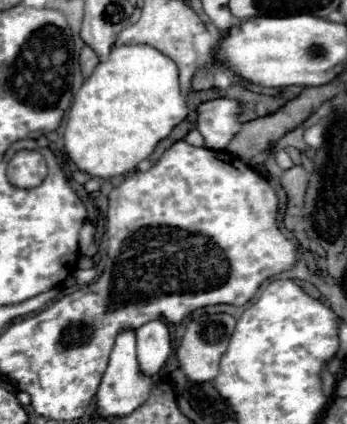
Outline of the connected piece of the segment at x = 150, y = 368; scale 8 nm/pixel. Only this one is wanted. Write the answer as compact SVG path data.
M155 319L137 331L137 359L145 375L157 375L171 353L171 333L163 319Z

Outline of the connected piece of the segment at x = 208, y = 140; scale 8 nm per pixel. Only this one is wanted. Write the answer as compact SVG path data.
M231 99L201 103L197 113L197 129L201 131L207 149L225 149L241 127L241 123L237 121L241 109L237 107L237 101Z

